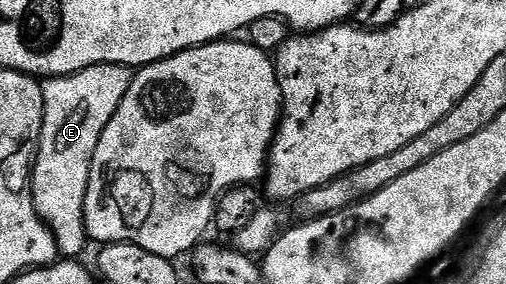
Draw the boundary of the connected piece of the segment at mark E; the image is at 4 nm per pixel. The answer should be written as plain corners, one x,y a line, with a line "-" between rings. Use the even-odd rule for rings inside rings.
105,63
77,71
75,75
50,77
42,83
44,93
44,121
42,136
38,142
38,158
34,161
32,172
32,190
36,213
46,222
46,227
54,235
59,256
77,260
78,255
88,244
86,222
84,221
84,197
88,193
88,177
96,145
116,109
124,101
130,88
131,68
121,67
115,63

